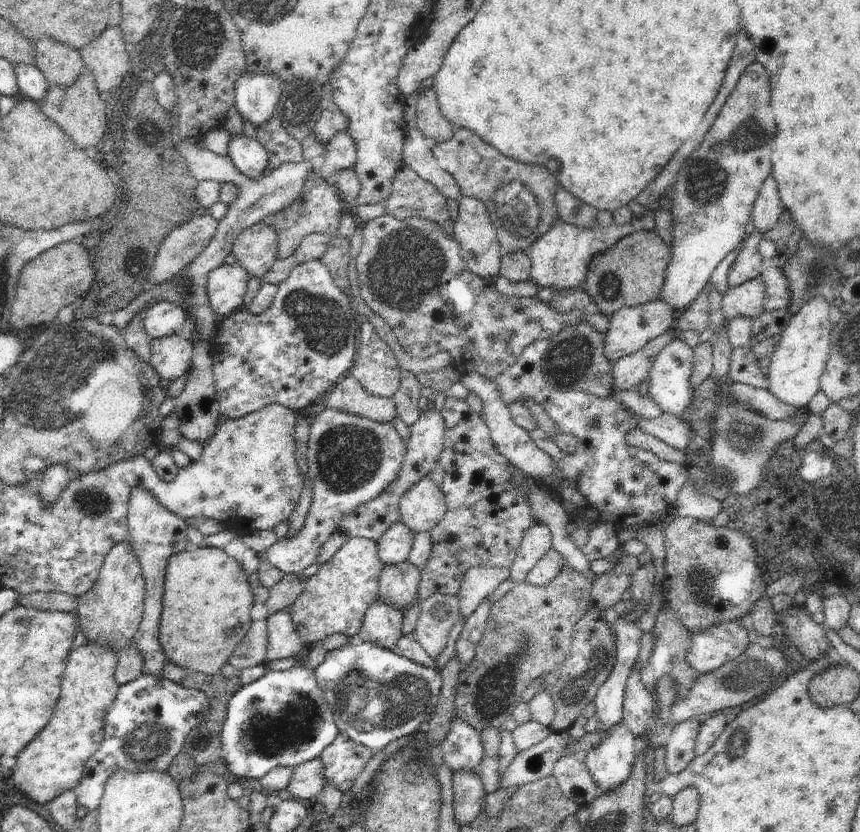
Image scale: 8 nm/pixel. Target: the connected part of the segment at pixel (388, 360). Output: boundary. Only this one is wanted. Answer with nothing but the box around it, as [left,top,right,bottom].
[348,320,401,397]

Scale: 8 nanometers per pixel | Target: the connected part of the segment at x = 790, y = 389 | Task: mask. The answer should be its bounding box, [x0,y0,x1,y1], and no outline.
[767,296,833,409]

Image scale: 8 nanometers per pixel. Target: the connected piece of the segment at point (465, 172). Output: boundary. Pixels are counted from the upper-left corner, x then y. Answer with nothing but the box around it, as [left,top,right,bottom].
[431,128,560,257]

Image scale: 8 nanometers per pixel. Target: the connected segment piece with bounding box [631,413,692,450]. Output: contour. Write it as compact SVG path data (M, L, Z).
M662 413L655 419L647 419L632 415L637 421L637 428L659 438L673 446L675 449L684 450L691 442L691 430L686 425L688 417L674 416L672 413Z

